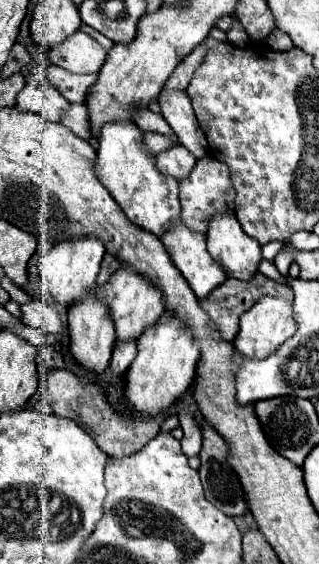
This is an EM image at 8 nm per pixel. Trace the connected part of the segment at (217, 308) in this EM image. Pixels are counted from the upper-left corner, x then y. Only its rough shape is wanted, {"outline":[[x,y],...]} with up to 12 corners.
{"outline":[[262,273],[228,277],[200,307],[220,339],[232,341],[240,315],[260,297],[292,301],[292,289]]}

